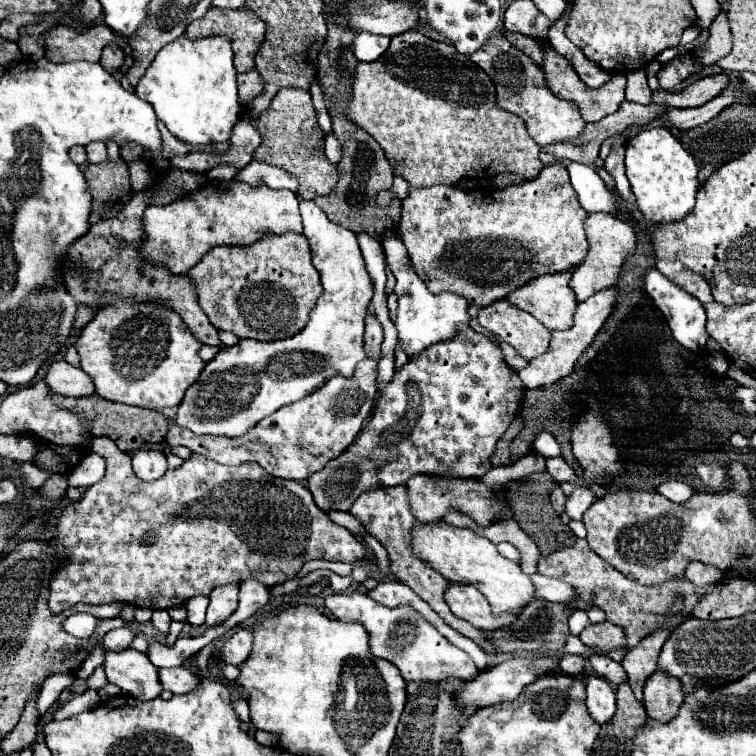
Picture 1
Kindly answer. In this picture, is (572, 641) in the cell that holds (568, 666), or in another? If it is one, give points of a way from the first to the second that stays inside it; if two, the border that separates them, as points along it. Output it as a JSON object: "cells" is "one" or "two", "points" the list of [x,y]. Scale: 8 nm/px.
{"cells":"two","points":[[564,653],[582,654],[588,657]]}

